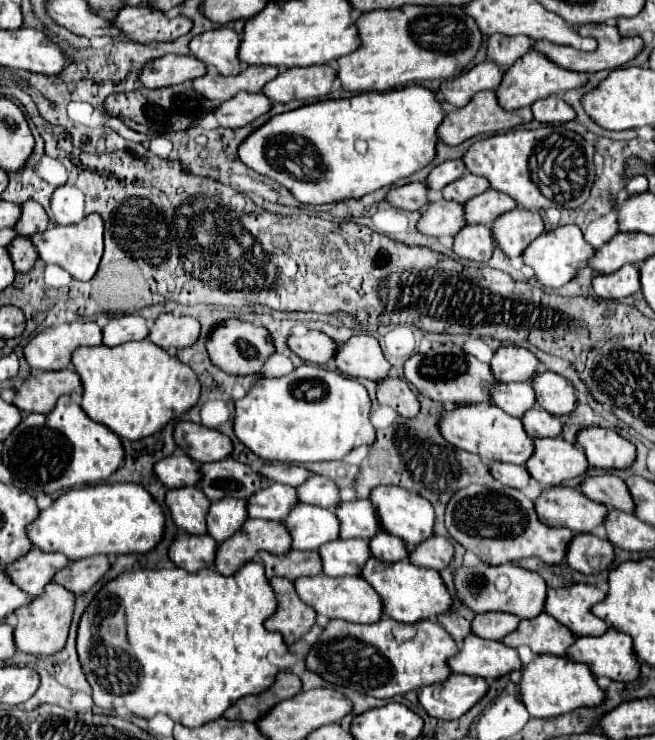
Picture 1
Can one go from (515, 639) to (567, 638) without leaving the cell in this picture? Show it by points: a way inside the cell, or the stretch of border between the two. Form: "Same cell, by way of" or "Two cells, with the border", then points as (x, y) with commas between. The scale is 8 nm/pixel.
Same cell, by way of (564, 636)

